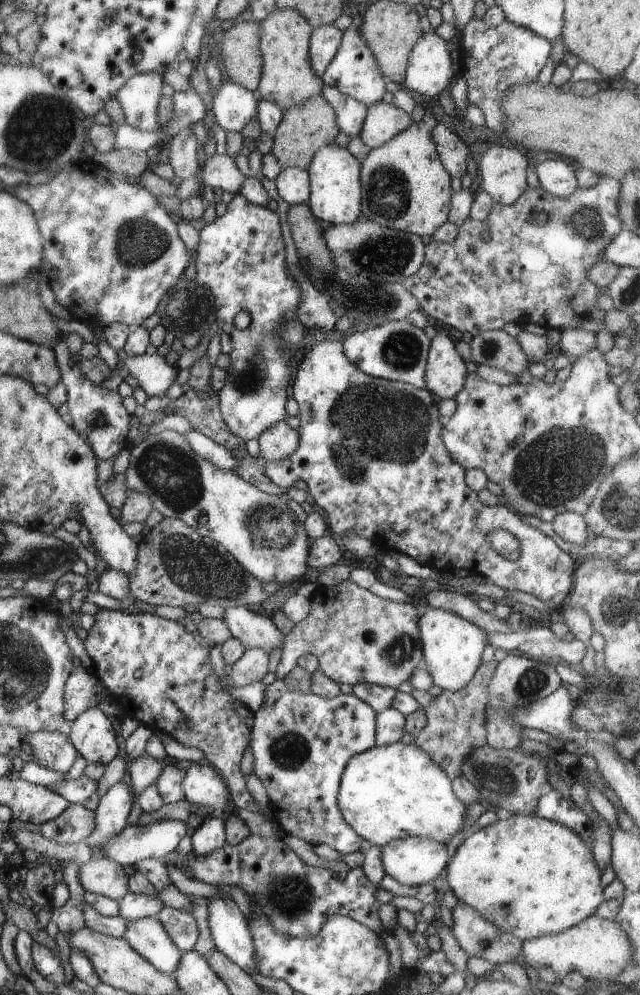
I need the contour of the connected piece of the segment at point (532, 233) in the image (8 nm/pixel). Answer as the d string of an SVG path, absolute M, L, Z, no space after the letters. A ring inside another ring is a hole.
M604 175L600 177L600 180L592 188L577 189L572 196L563 199L552 196L552 194L546 192L542 187L530 188L530 186L526 185L524 194L522 194L520 198L517 198L516 202L510 205L494 203L486 220L475 221L468 217L466 222L459 226L459 232L453 242L438 243L432 239L430 244L425 246L422 266L420 266L412 276L404 278L401 282L402 286L416 296L417 302L420 303L421 311L432 323L442 322L442 324L446 324L446 326L450 326L450 328L456 328L456 330L462 332L462 334L468 332L468 334L472 334L473 337L484 331L502 330L504 324L508 324L508 322L515 322L521 325L534 322L534 324L540 324L540 326L544 326L546 329L556 328L556 330L559 331L563 329L576 329L576 326L578 326L580 322L584 322L584 319L587 318L588 312L590 312L594 306L597 306L596 298L598 298L598 294L603 292L592 280L588 280L588 270L590 270L594 264L600 262L602 256L605 254L606 246L612 242L614 236L618 236L620 231L622 231L622 220L620 220L620 216L618 216L620 188L622 188L622 184L620 184L616 178ZM484 232L488 232L488 240L484 240Z

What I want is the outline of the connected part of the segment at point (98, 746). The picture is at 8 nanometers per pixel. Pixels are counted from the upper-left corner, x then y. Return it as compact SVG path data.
M98 707L88 708L73 720L70 733L66 735L88 764L106 765L119 756L120 746L112 722Z

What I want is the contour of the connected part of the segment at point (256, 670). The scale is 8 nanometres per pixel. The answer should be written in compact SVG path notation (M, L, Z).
M260 648L248 649L242 658L232 665L228 675L234 688L248 686L262 680L270 668L270 655Z

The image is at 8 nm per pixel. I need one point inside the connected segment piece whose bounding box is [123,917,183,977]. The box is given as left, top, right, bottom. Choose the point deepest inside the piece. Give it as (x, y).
(147, 936)

